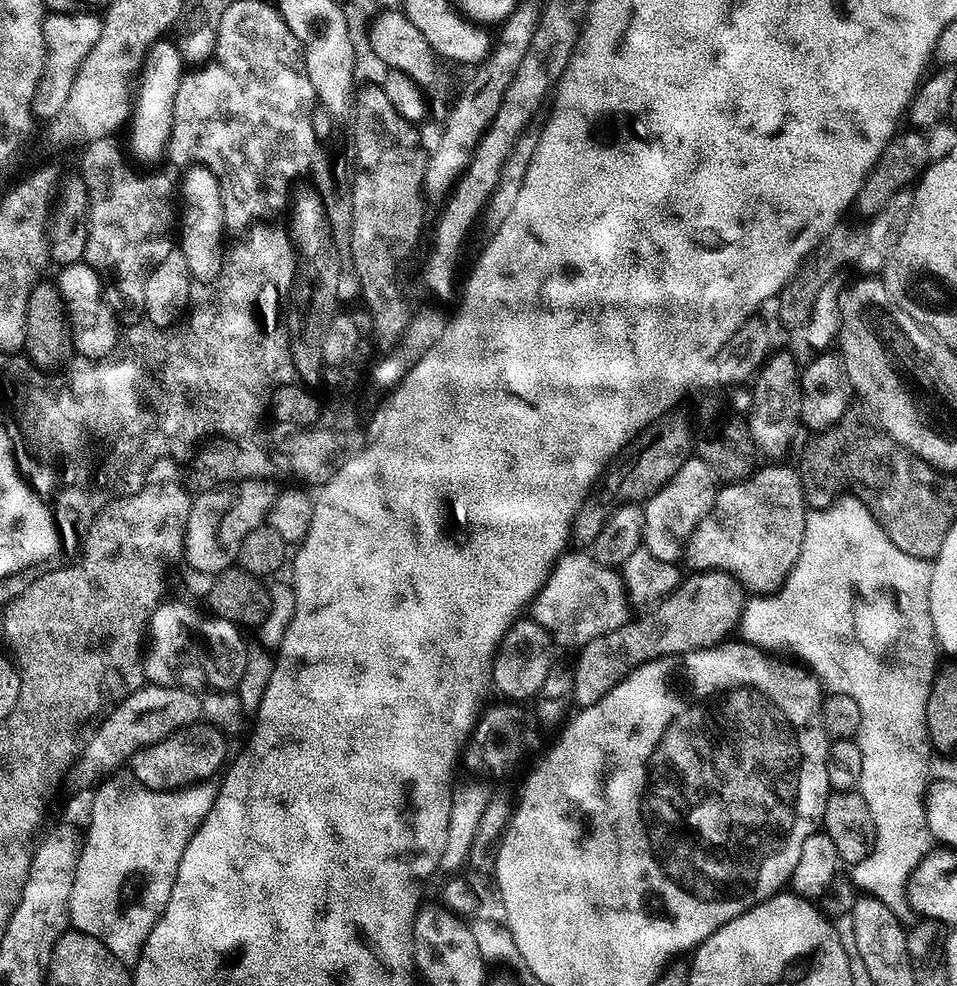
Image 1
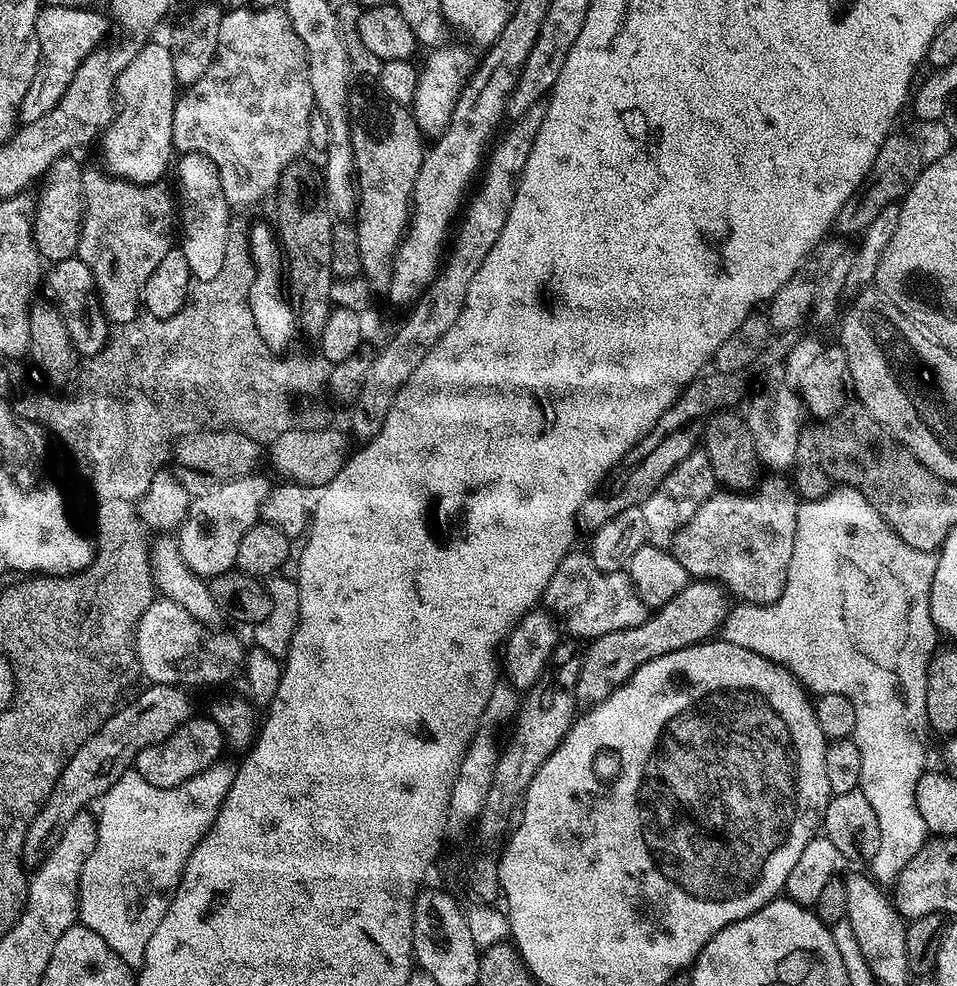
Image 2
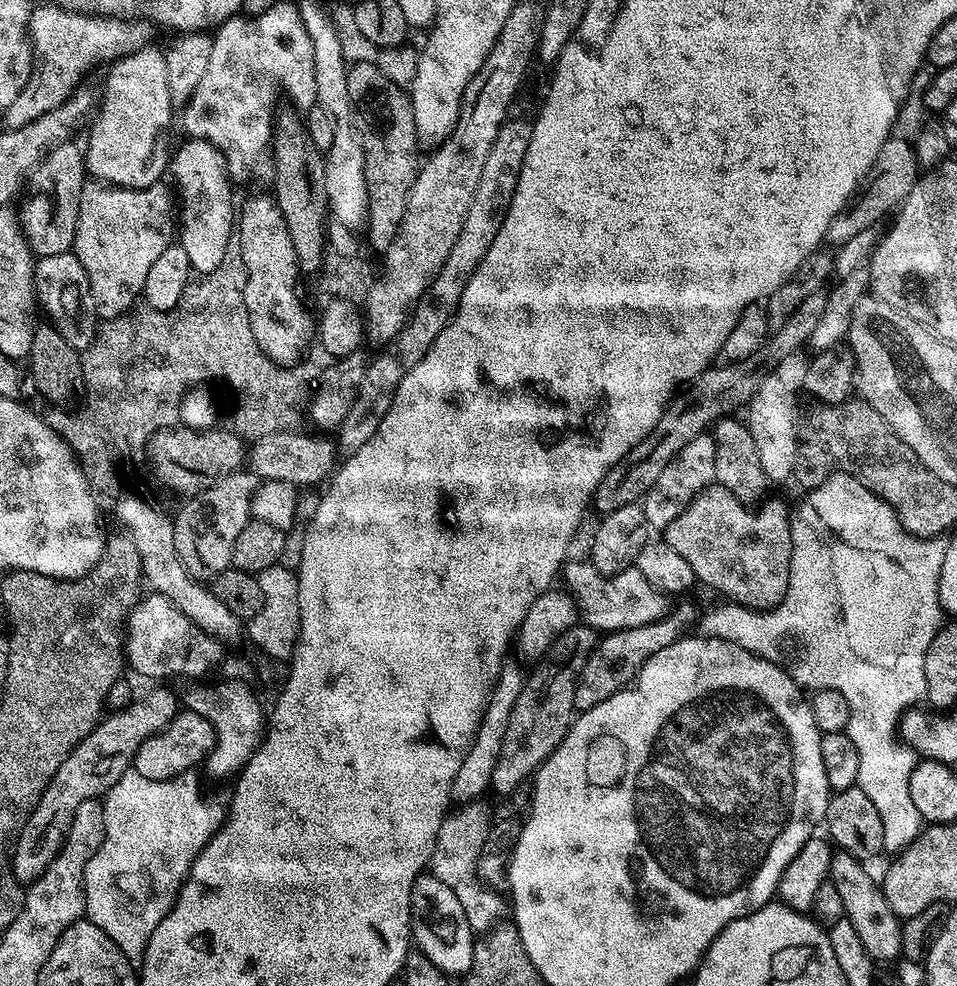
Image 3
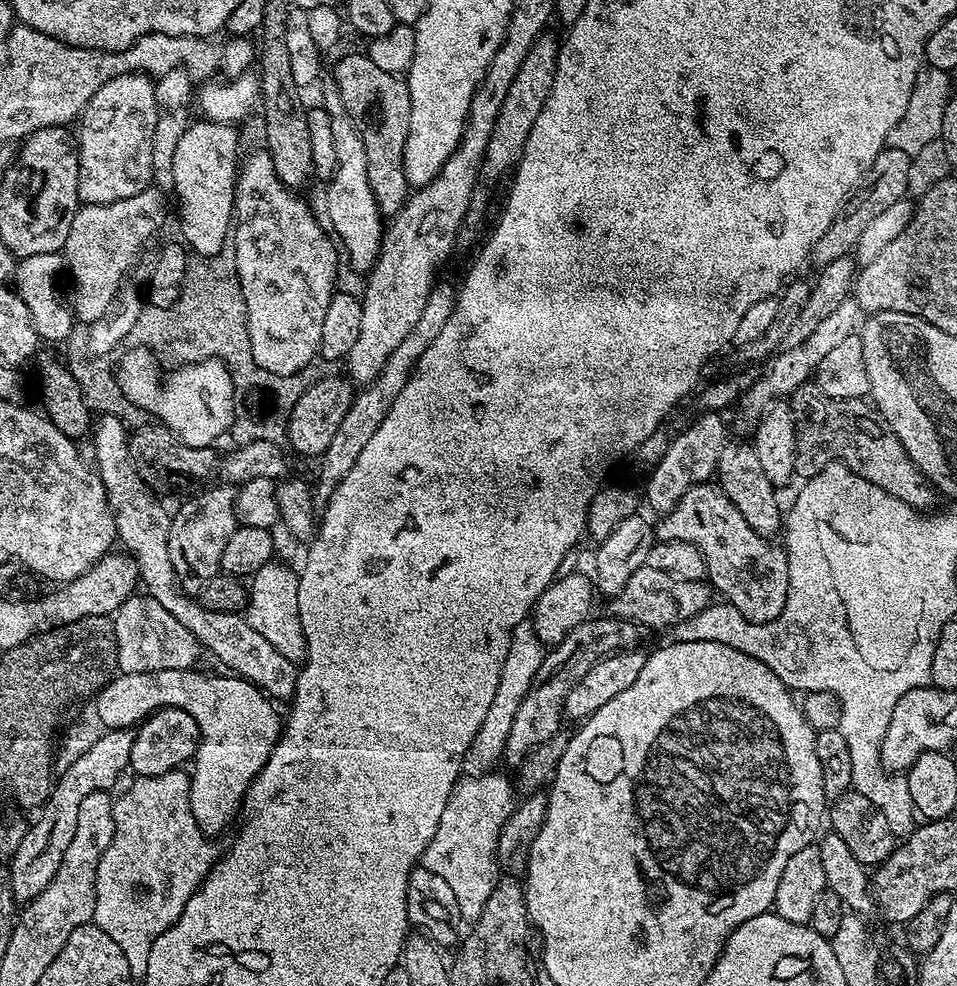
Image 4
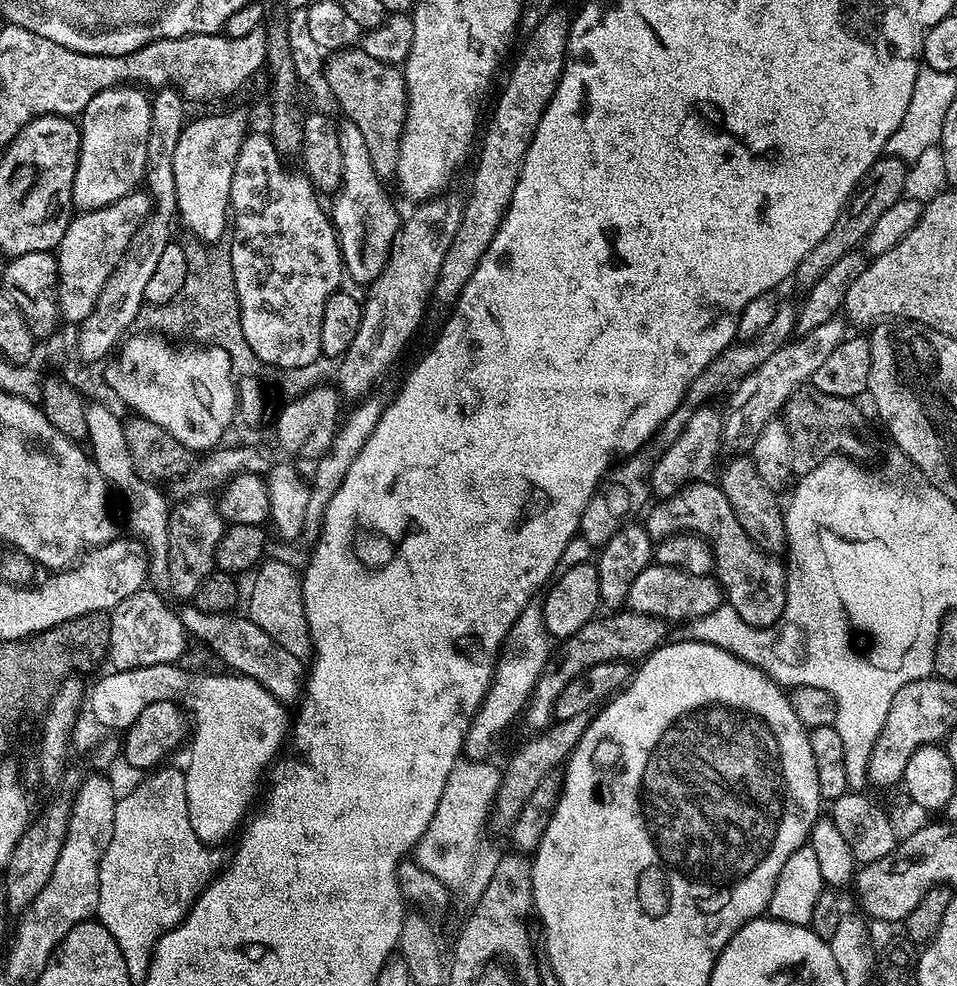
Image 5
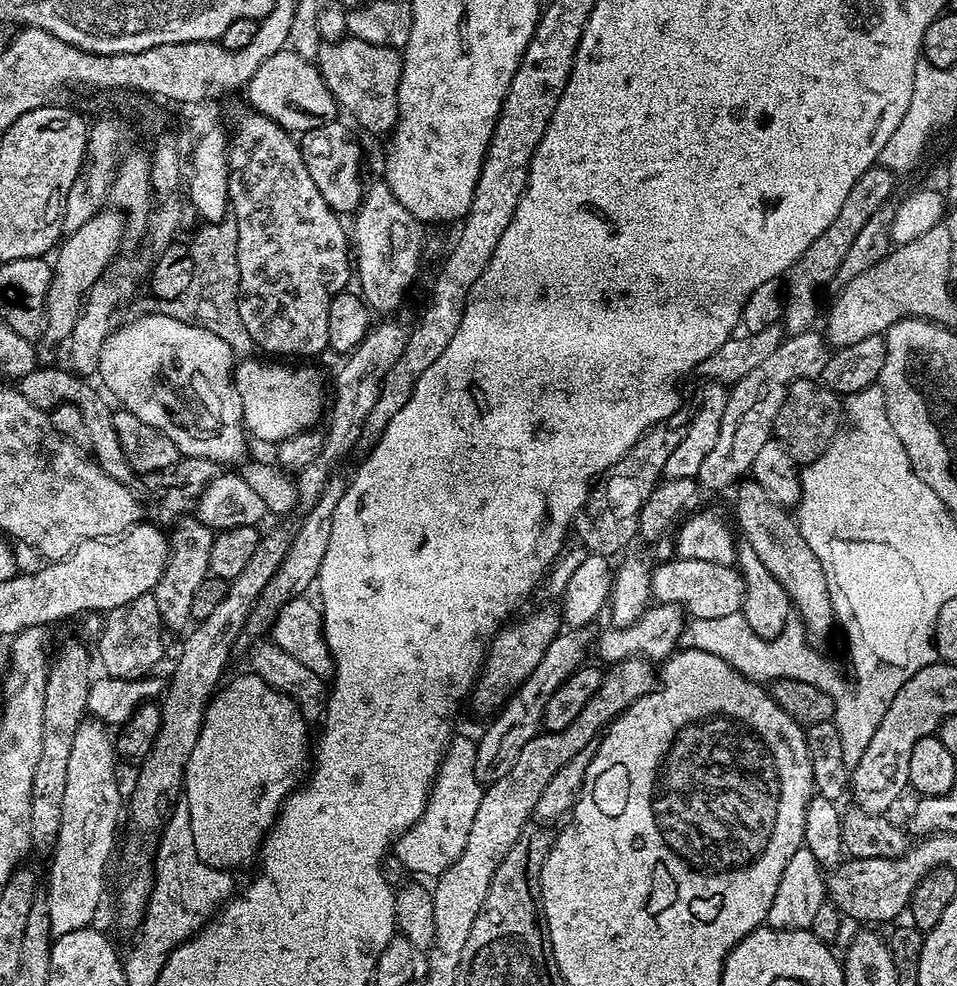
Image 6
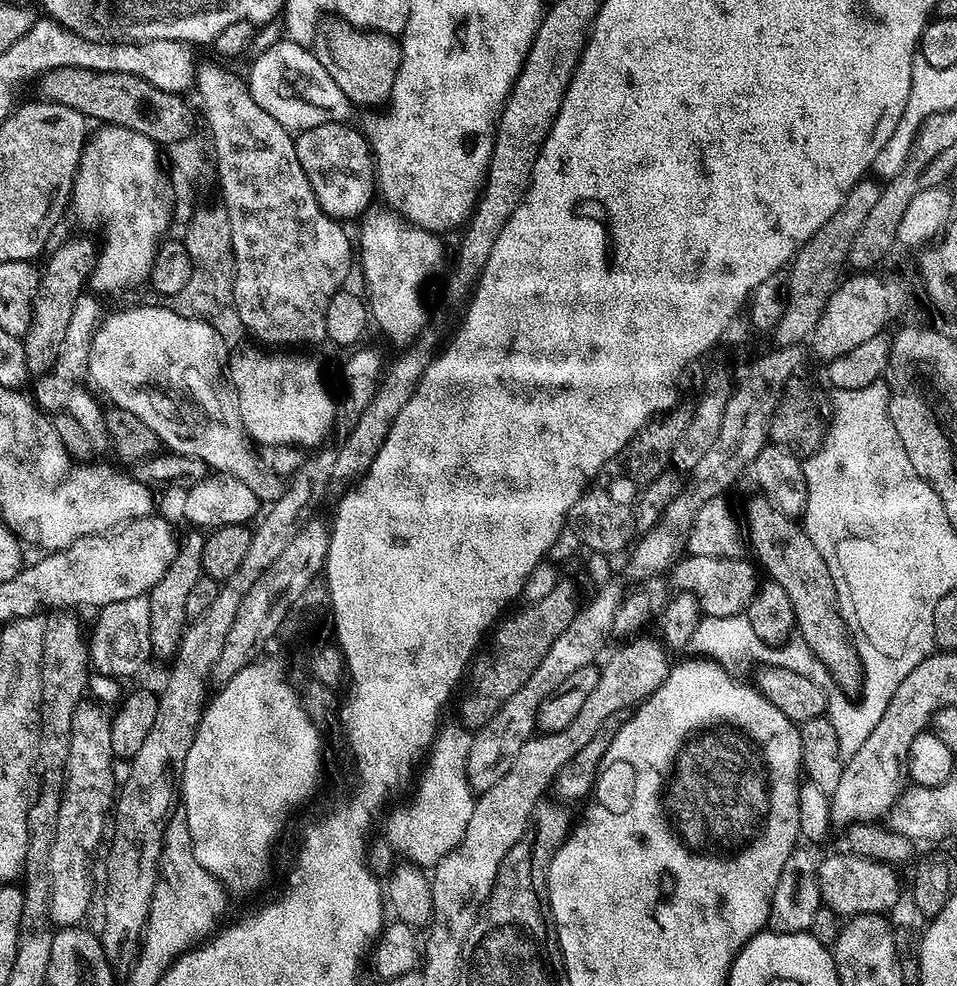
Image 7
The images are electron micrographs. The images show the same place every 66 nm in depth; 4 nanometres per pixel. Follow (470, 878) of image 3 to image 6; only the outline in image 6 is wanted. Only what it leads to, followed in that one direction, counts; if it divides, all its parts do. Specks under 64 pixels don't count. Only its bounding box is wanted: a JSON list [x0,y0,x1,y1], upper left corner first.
[394,735,485,878]

